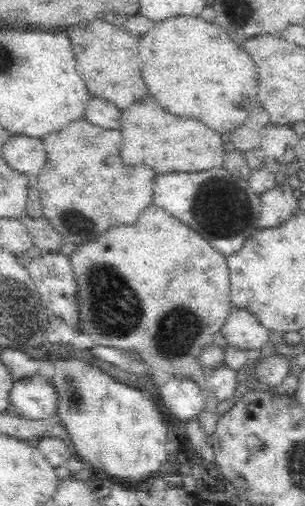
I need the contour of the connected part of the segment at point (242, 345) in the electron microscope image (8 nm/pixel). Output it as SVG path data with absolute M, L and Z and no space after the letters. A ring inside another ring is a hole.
M233 307L221 332L228 341L228 345L242 350L259 351L263 344L269 342L272 330L266 328L261 320L247 308Z

